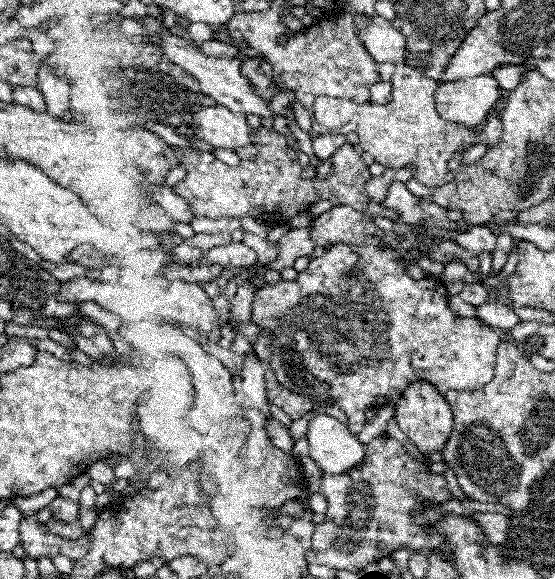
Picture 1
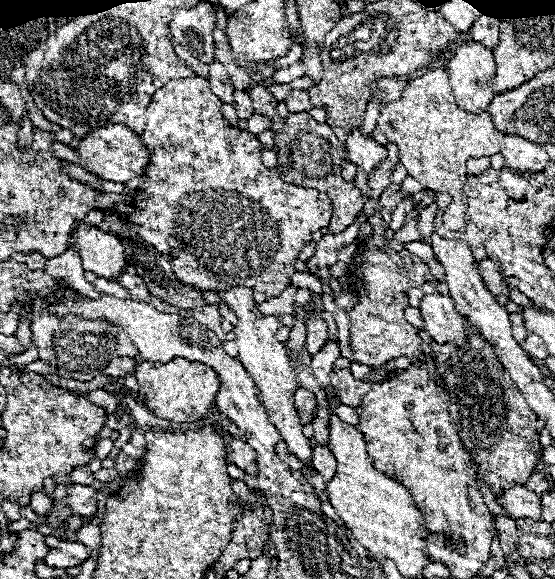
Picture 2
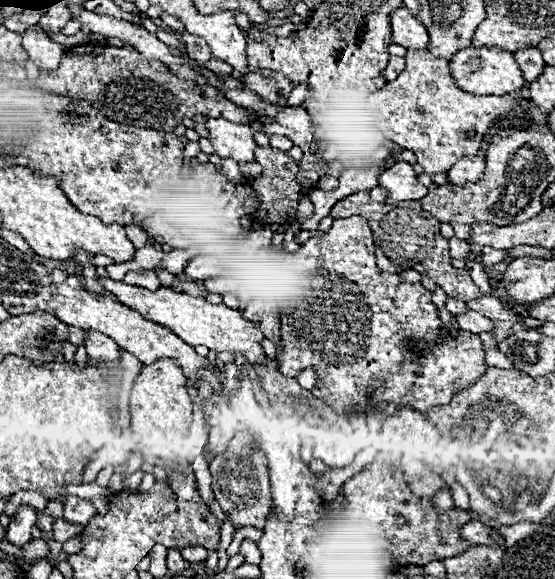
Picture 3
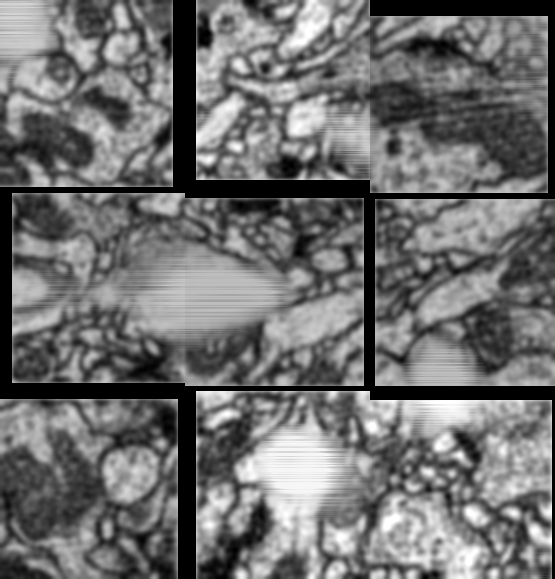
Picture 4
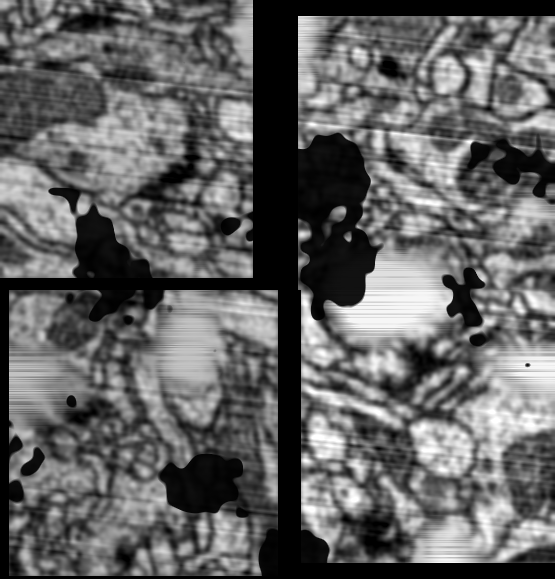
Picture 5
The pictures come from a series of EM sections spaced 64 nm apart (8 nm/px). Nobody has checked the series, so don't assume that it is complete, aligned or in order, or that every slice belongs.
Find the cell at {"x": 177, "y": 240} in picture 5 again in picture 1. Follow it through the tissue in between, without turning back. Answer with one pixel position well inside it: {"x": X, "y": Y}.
{"x": 238, "y": 255}

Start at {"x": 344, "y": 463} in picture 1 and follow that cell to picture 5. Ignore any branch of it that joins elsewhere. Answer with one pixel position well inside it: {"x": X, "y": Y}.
{"x": 327, "y": 443}

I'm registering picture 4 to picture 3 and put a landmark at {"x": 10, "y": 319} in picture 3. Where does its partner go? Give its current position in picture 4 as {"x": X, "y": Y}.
{"x": 529, "y": 311}

